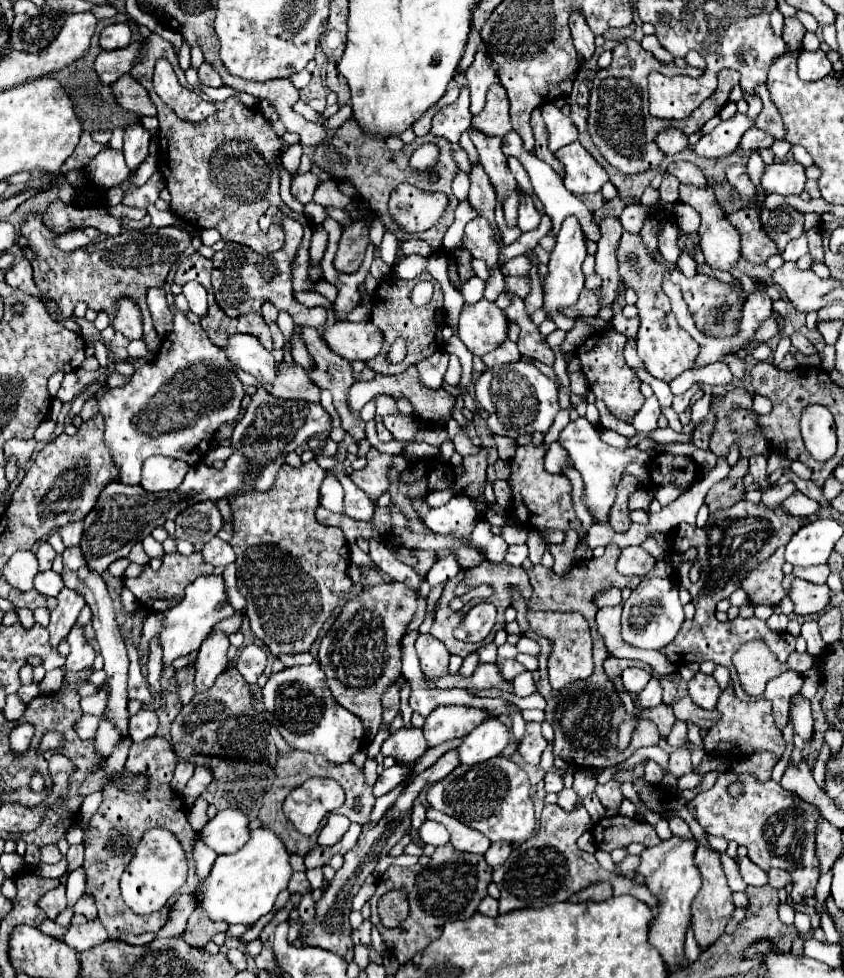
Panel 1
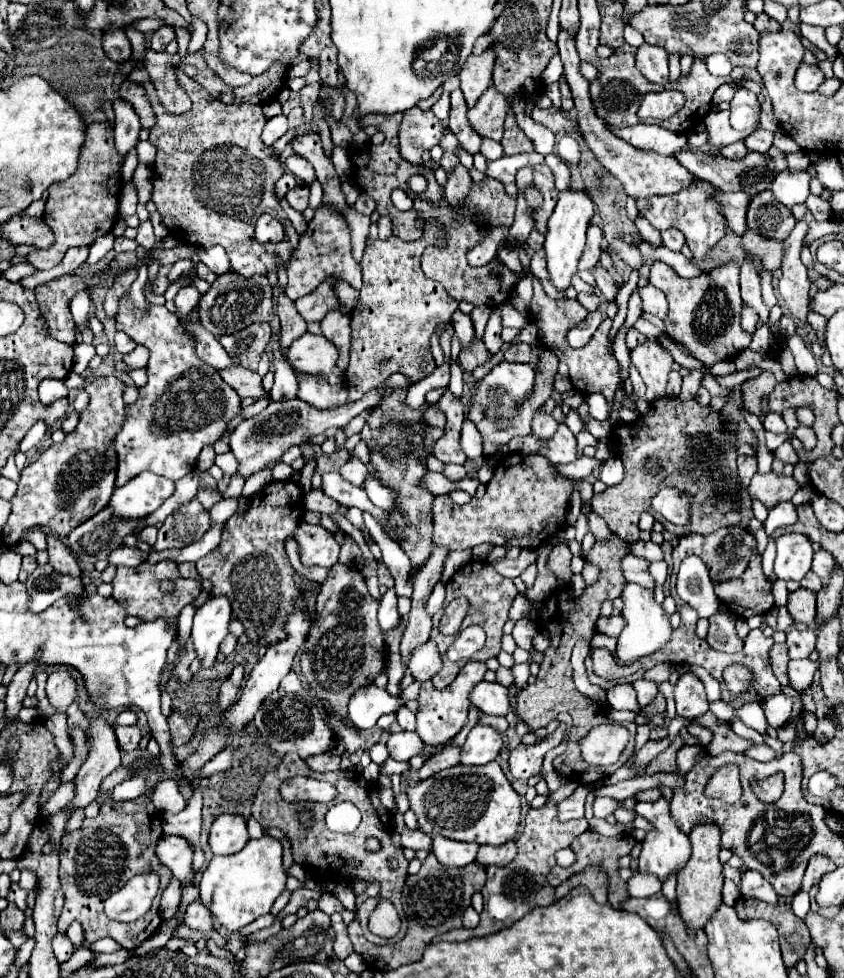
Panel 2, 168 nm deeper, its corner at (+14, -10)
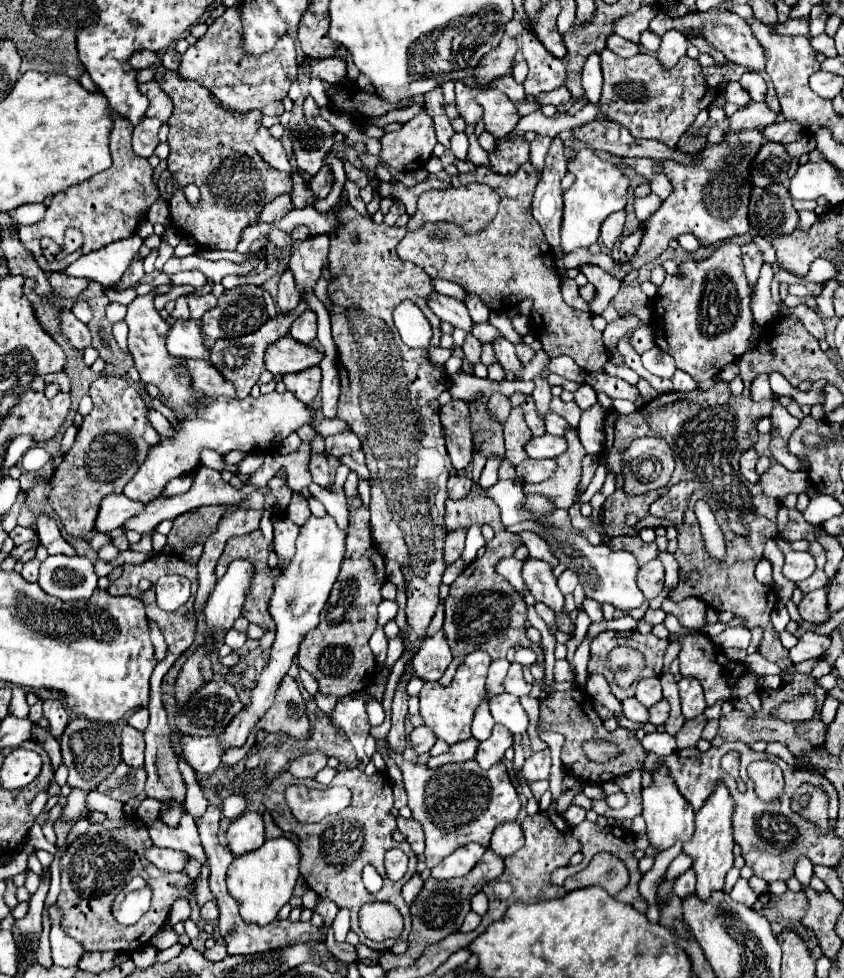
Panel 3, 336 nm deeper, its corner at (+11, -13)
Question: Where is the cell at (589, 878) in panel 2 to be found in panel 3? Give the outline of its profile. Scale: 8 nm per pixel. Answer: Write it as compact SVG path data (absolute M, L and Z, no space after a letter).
M597 854L589 866L575 876L569 876L563 884L567 892L585 888L585 886L601 886L605 888L611 896L615 896L619 890L623 890L629 882L629 872L627 866L613 854Z

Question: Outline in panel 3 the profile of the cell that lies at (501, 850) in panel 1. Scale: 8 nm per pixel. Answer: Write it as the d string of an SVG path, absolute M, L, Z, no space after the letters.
M517 822L499 824L499 828L495 828L493 838L491 838L491 850L495 854L505 858L517 852L521 846L523 846L523 830Z

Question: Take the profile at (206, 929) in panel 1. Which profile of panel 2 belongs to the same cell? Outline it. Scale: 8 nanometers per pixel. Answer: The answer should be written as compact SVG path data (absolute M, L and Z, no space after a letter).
M194 901L188 909L186 909L186 917L184 917L184 925L194 929L194 931L200 931L200 933L210 933L214 931L214 921L212 921L212 915L210 911L200 905L200 901Z

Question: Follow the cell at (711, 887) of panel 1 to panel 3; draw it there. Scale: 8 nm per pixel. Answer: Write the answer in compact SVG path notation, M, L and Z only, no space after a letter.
M719 780L715 784L715 790L711 792L711 798L707 798L703 808L695 814L695 832L693 832L691 840L687 840L687 844L683 844L683 852L693 858L693 870L697 872L695 894L703 900L707 900L711 896L711 892L723 888L725 874L733 866L733 846L735 846L733 828L731 828L733 808L735 808L735 802L733 802L727 786L723 784L723 780Z

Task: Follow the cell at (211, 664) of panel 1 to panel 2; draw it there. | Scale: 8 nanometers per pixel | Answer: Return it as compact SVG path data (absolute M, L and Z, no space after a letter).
M210 597L194 615L192 643L196 657L202 661L202 669L210 669L216 663L218 645L228 635L228 623L232 609L226 597Z

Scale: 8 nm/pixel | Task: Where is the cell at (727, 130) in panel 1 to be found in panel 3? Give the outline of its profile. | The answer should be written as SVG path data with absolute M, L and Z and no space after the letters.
M749 102L745 108L739 108L731 118L729 118L729 130L739 132L745 128L765 128L771 122L777 122L779 114L773 112L765 102Z

